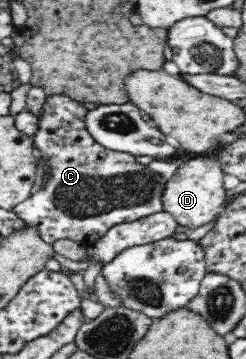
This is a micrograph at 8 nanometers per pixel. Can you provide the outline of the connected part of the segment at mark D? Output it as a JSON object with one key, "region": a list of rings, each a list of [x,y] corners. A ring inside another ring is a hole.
{"region":[[[197,156],[183,162],[176,174],[165,182],[162,194],[164,211],[170,213],[178,224],[191,229],[206,224],[222,210],[226,200],[224,174],[218,159],[211,156]]]}

